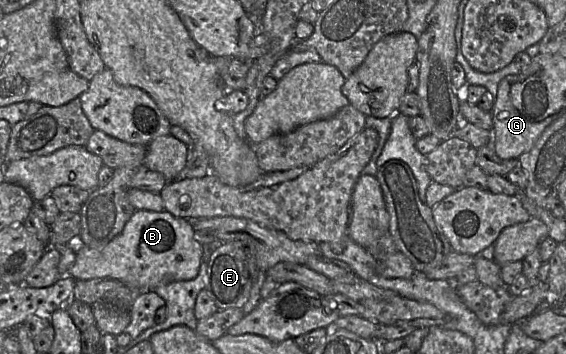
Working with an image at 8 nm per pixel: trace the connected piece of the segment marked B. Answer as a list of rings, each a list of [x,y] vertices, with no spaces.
[[[165,210],[162,212],[134,211],[122,232],[101,249],[80,245],[78,240],[73,244],[75,244],[76,259],[68,272],[71,277],[76,280],[114,279],[137,292],[154,291],[156,287],[171,282],[194,279],[199,273],[203,254],[201,244],[195,239],[195,230],[190,220],[176,218]]]

